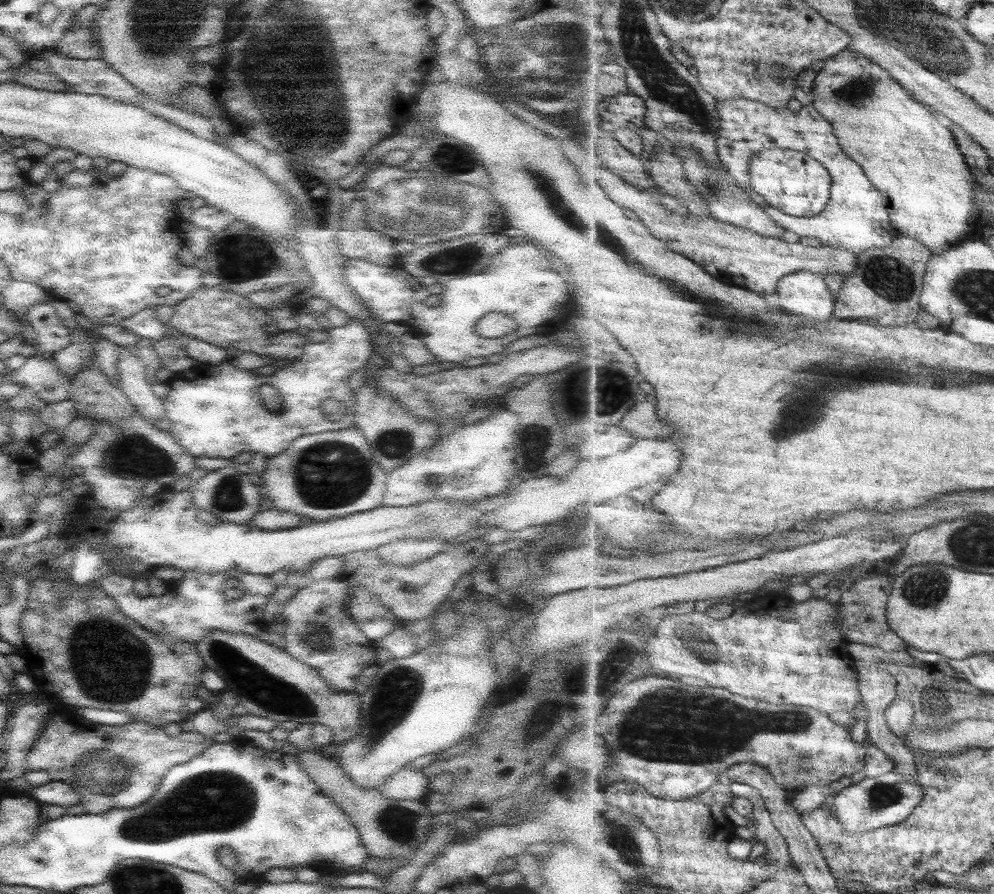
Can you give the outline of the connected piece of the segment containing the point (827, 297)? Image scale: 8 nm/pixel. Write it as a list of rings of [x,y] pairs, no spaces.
[[[809,270],[796,272],[785,276],[778,283],[775,293],[762,295],[772,307],[779,307],[787,314],[797,316],[804,324],[828,322],[835,314],[837,301],[824,277]]]

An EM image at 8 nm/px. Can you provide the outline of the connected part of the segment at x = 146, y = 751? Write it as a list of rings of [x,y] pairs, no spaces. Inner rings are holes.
[[[58,706],[43,722],[42,732],[34,741],[25,760],[25,769],[46,770],[52,781],[61,780],[73,785],[81,793],[81,804],[86,806],[86,812],[98,814],[108,812],[113,808],[134,808],[145,803],[158,789],[162,779],[170,768],[189,761],[201,753],[212,743],[202,732],[182,731],[171,737],[166,734],[164,727],[152,726],[147,722],[132,721],[122,725],[92,724],[74,710]]]

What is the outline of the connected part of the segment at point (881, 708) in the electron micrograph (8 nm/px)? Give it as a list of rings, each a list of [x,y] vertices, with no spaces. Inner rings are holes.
[[[860,667],[859,683],[861,684],[861,696],[864,700],[865,709],[868,710],[867,743],[881,748],[886,754],[893,756],[893,759],[897,762],[897,767],[894,769],[896,774],[901,774],[906,780],[919,781],[919,768],[915,751],[906,745],[900,736],[894,734],[887,719],[887,711],[899,697],[899,680],[897,676],[894,676],[894,673],[888,670],[882,670],[882,668],[878,667]]]

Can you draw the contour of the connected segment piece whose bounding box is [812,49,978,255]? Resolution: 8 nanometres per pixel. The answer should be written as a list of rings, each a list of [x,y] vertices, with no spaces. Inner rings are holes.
[[[847,49],[846,51],[840,52],[837,56],[832,56],[830,59],[827,59],[824,65],[819,68],[819,74],[814,80],[812,91],[814,96],[813,104],[822,113],[822,116],[825,116],[834,125],[834,132],[838,135],[842,148],[845,149],[850,157],[853,157],[854,160],[857,160],[865,168],[873,184],[890,200],[892,205],[891,220],[902,235],[921,240],[940,255],[967,240],[966,236],[969,226],[972,224],[976,184],[978,184],[978,182],[975,180],[973,169],[970,168],[970,163],[966,160],[963,153],[963,148],[966,144],[958,140],[950,123],[934,116],[932,111],[930,111],[922,101],[919,101],[910,93],[899,80],[893,78],[893,74],[888,69],[885,69],[875,60],[868,58],[868,56],[864,56],[864,54],[860,54],[860,52],[854,52],[854,50]]]

